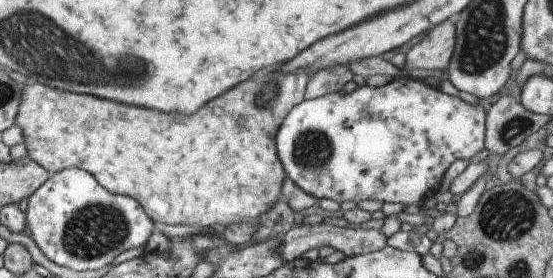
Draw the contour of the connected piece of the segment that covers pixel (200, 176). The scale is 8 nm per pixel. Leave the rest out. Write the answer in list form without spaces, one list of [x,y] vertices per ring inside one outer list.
[[[277,67],[271,71],[257,71],[259,75],[253,75],[251,79],[239,83],[237,87],[233,87],[231,91],[227,91],[225,95],[213,99],[213,103],[207,103],[205,107],[197,109],[193,115],[185,117],[185,115],[161,115],[157,111],[145,111],[145,109],[137,109],[137,107],[129,107],[129,105],[121,105],[121,103],[113,103],[113,101],[105,101],[105,99],[97,99],[89,95],[80,95],[77,93],[69,93],[59,89],[50,89],[41,83],[28,81],[21,91],[21,103],[17,107],[16,125],[21,127],[23,133],[23,144],[27,149],[26,157],[37,163],[48,175],[58,173],[66,168],[79,167],[87,171],[101,185],[101,188],[107,189],[109,193],[123,193],[133,197],[135,202],[143,209],[145,215],[149,217],[151,222],[163,223],[163,225],[188,225],[189,227],[222,227],[223,229],[238,221],[253,222],[258,219],[261,213],[265,213],[267,209],[271,209],[271,205],[277,201],[277,197],[281,195],[281,185],[287,178],[279,159],[277,159],[277,151],[275,151],[275,133],[281,127],[285,119],[285,115],[293,109],[293,107],[304,98],[304,88],[308,83],[309,70],[291,71],[291,73],[281,73]]]

